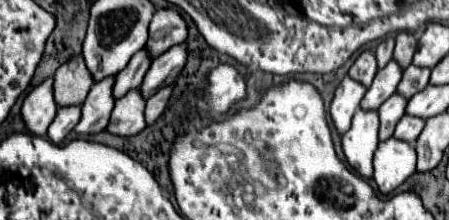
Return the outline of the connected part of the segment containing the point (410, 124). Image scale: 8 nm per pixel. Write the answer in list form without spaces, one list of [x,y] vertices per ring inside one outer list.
[[[404,114],[396,126],[396,132],[394,136],[400,138],[400,140],[406,140],[406,142],[416,142],[416,138],[420,136],[422,128],[424,128],[424,122],[422,118],[416,118],[416,116],[410,116],[410,114]]]

